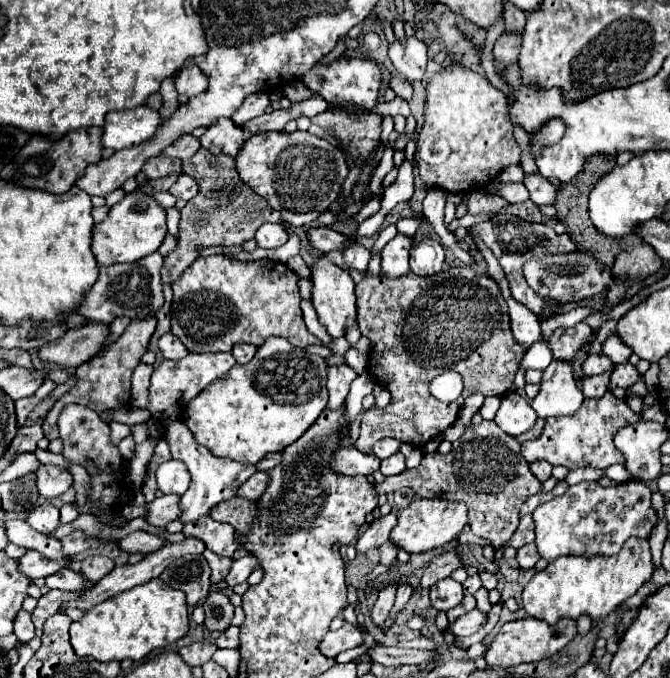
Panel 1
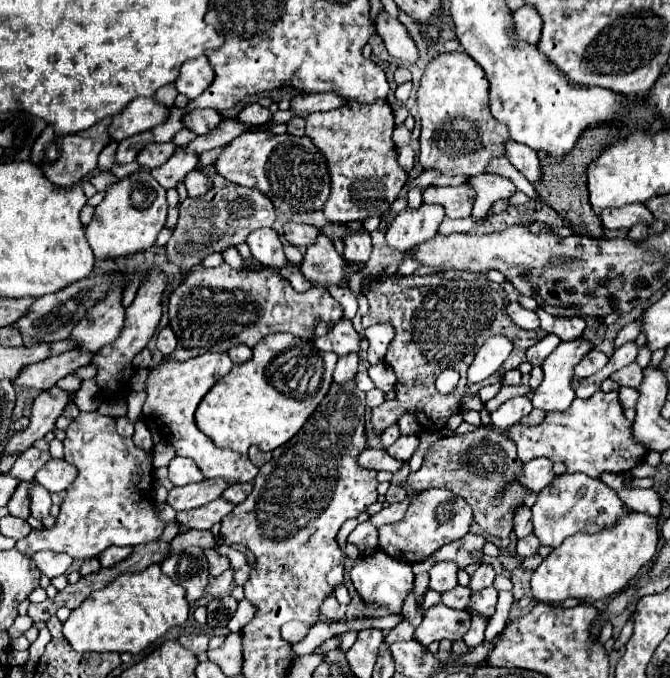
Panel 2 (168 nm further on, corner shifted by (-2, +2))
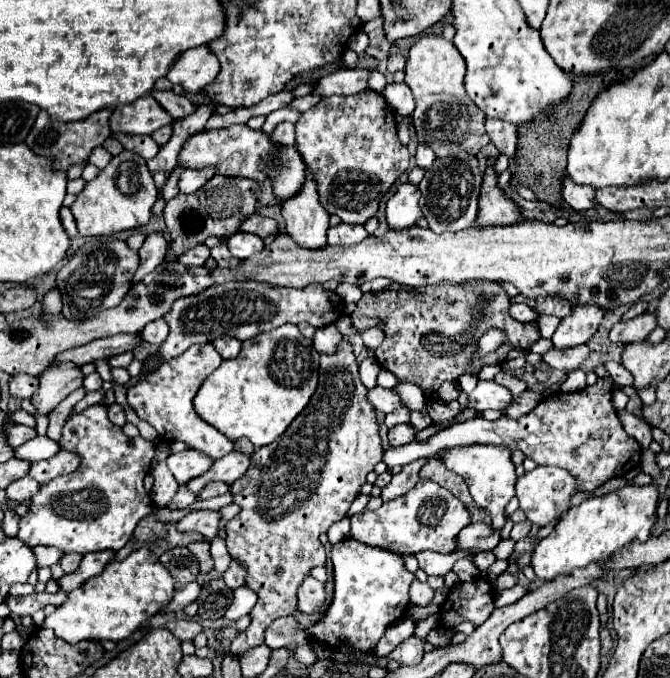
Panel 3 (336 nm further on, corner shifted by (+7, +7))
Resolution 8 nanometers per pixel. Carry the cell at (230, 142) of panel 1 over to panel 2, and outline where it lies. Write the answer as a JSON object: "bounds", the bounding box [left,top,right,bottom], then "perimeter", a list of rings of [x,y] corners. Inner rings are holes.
{"bounds":[183,110,221,134],"perimeter":[[[191,110],[183,116],[183,124],[185,128],[193,130],[195,134],[207,134],[211,132],[211,128],[215,128],[215,124],[219,124],[221,120],[221,114],[215,112],[215,110]]]}

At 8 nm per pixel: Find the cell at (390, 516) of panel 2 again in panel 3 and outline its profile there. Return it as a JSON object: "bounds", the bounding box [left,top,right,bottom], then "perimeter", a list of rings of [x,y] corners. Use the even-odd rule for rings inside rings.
{"bounds":[382,459,426,503],"perimeter":[[[418,459],[418,461],[414,461],[414,463],[408,463],[398,475],[392,475],[392,481],[390,481],[390,485],[388,487],[384,487],[382,489],[382,501],[386,503],[386,501],[390,501],[390,499],[396,499],[396,497],[402,497],[402,495],[406,495],[410,489],[414,489],[414,485],[418,483],[418,471],[420,471],[420,467],[424,465],[424,461],[426,459]]]}

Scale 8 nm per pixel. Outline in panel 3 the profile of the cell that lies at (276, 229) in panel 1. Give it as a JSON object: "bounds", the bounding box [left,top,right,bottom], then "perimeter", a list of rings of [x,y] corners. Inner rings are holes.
{"bounds":[228,233,264,259],"perimeter":[[[236,233],[228,239],[228,249],[238,259],[248,259],[250,255],[256,255],[258,251],[262,251],[262,247],[264,247],[264,241],[258,235]]]}

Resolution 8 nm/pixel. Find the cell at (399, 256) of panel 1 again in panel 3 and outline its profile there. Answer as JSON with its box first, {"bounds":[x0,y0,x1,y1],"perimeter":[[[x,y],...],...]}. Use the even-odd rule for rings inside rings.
{"bounds":[386,183,422,231],"perimeter":[[[402,183],[398,191],[386,203],[386,223],[392,231],[406,231],[422,219],[422,211],[418,207],[420,191],[416,185]]]}

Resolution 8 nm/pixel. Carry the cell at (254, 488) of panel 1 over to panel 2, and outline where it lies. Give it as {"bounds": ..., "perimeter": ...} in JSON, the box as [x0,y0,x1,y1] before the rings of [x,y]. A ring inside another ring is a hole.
{"bounds":[223,482,251,504],"perimeter":[[[245,482],[245,484],[233,484],[231,488],[227,488],[225,492],[223,492],[223,498],[227,500],[227,502],[231,502],[231,504],[239,504],[239,502],[243,502],[247,496],[249,496],[249,492],[251,492],[251,484],[249,482]]]}

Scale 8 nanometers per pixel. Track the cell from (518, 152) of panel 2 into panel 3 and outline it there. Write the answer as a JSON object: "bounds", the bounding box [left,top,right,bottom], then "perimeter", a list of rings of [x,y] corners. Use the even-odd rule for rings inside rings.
{"bounds":[486,119,518,155],"perimeter":[[[486,119],[486,133],[502,155],[516,155],[518,151],[518,129],[498,119]]]}

